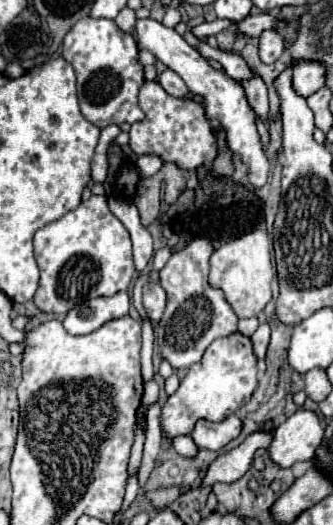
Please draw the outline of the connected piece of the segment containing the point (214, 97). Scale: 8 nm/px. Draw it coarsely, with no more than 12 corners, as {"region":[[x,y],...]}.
{"region":[[136,21],[136,39],[204,97],[254,189],[268,181],[240,81],[212,69],[174,29]]}

